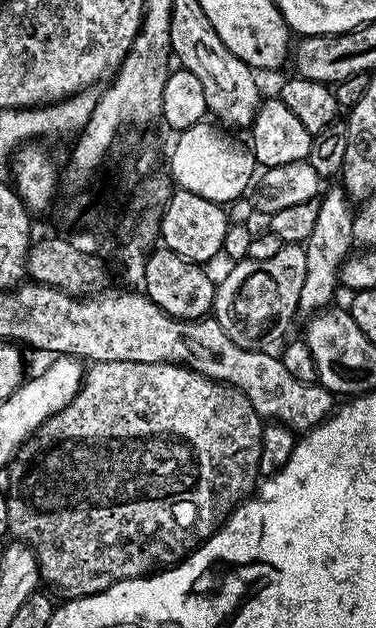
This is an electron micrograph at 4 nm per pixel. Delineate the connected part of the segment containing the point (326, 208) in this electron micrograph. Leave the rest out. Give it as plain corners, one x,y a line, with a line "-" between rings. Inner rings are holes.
334,185
334,188
325,195
326,192
321,196
314,228
310,238
304,244
306,276
304,277
304,289
300,289
300,301
298,302
298,310
302,313
321,311
323,307
331,306
335,302
334,290
339,290
340,287
342,265
355,246
352,237
355,208
352,206
350,196
338,185

